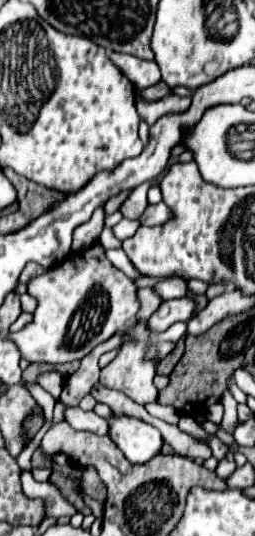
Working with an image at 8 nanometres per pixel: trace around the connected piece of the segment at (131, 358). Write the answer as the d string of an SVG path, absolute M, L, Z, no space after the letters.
M145 323L131 325L131 329L127 331L125 341L123 341L123 345L119 349L119 355L105 369L101 369L101 381L99 381L103 387L109 387L109 389L115 389L115 391L125 393L129 399L133 399L139 405L157 403L157 399L159 399L159 391L153 385L155 361L145 361L143 359L147 347L149 347L149 339L151 339L151 335L145 329Z

